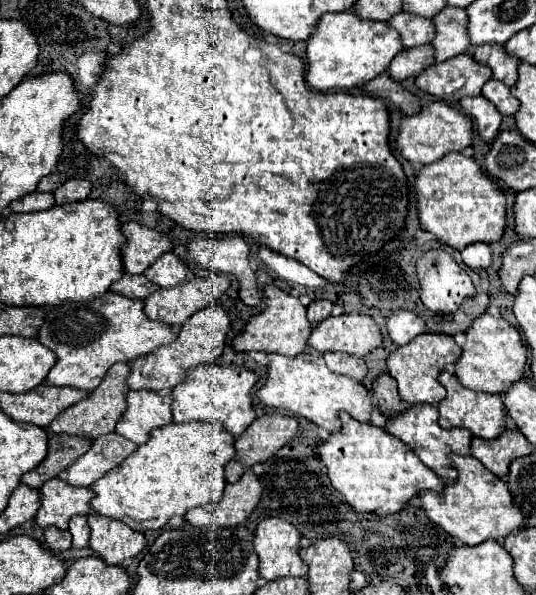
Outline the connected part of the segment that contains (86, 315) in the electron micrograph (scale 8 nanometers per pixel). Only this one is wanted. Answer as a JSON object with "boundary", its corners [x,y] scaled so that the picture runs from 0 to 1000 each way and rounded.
{"boundary":[[[196,492],[170,506],[118,509],[95,516],[88,539],[73,556],[73,573],[106,593],[106,610],[88,630],[88,644],[106,650],[140,650],[174,657],[192,644],[200,624],[222,607],[252,607],[300,580],[330,573],[323,550],[300,539],[282,539],[267,526],[263,503],[241,503],[222,492]]]}

